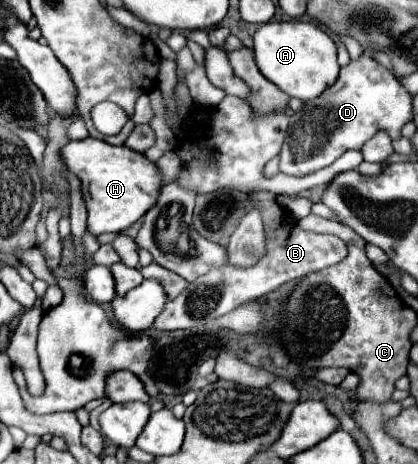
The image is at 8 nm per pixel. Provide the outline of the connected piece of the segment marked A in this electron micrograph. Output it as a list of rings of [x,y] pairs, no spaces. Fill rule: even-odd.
[[[284,21],[284,23],[264,23],[254,35],[256,65],[260,73],[278,85],[290,97],[302,101],[316,99],[338,79],[340,65],[336,61],[336,43],[320,27],[304,21]]]

